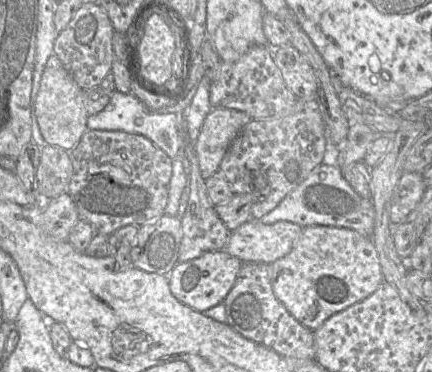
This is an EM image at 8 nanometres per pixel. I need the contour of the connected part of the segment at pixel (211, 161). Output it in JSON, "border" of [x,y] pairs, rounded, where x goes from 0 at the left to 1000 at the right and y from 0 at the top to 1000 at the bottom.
{"border":[[[493,290],[484,301],[451,382],[451,406],[472,484],[505,460],[535,382],[581,323],[572,304],[544,293]]]}

